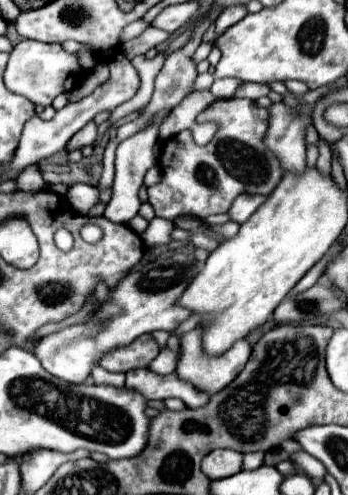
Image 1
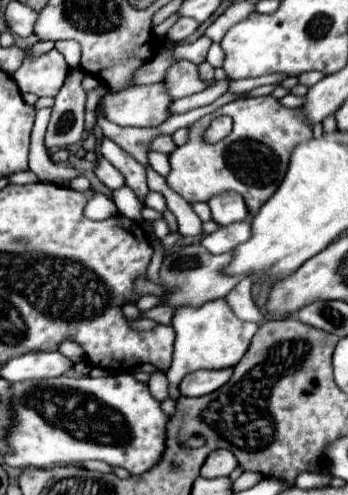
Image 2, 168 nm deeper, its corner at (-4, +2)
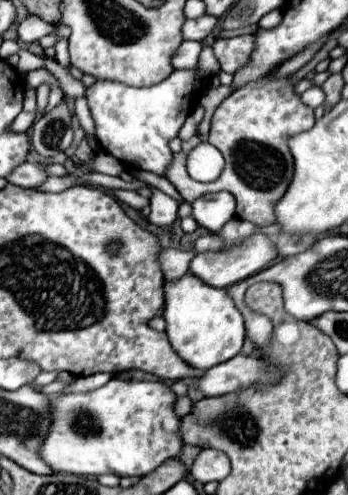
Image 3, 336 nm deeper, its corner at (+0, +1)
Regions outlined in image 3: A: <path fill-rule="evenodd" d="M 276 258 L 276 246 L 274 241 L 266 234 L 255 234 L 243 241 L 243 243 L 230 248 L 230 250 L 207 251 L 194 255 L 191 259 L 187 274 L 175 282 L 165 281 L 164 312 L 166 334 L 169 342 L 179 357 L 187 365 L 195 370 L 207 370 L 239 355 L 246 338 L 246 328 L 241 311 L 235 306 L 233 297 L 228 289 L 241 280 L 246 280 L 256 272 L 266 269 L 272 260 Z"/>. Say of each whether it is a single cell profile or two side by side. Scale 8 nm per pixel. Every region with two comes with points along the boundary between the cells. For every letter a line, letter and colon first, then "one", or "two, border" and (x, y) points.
A: two, border (188, 272), (201, 279), (207, 285), (227, 289)

